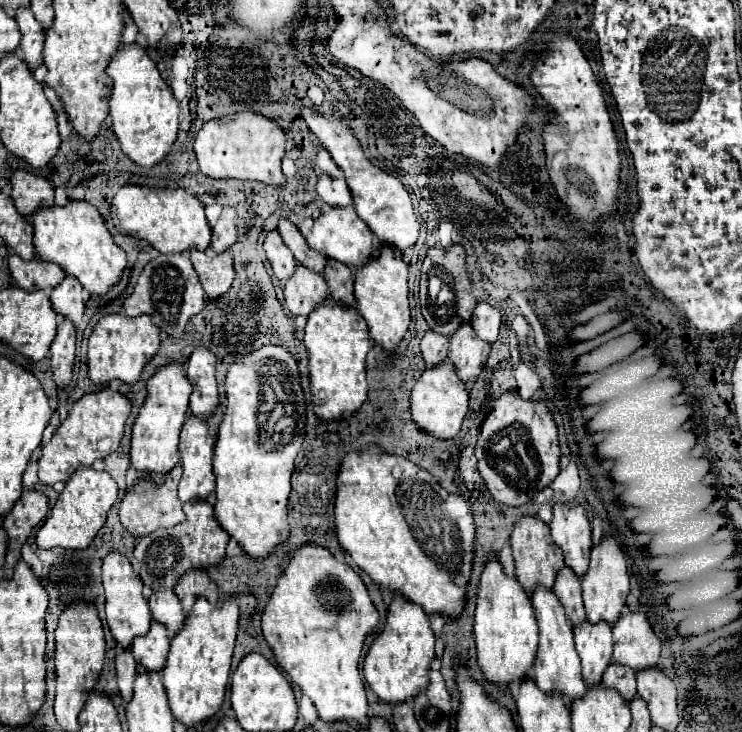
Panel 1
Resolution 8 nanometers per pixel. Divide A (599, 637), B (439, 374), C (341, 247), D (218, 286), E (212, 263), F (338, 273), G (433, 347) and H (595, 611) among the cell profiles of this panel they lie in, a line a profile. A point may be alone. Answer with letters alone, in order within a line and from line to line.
A
B
C
D E
F
G
H

